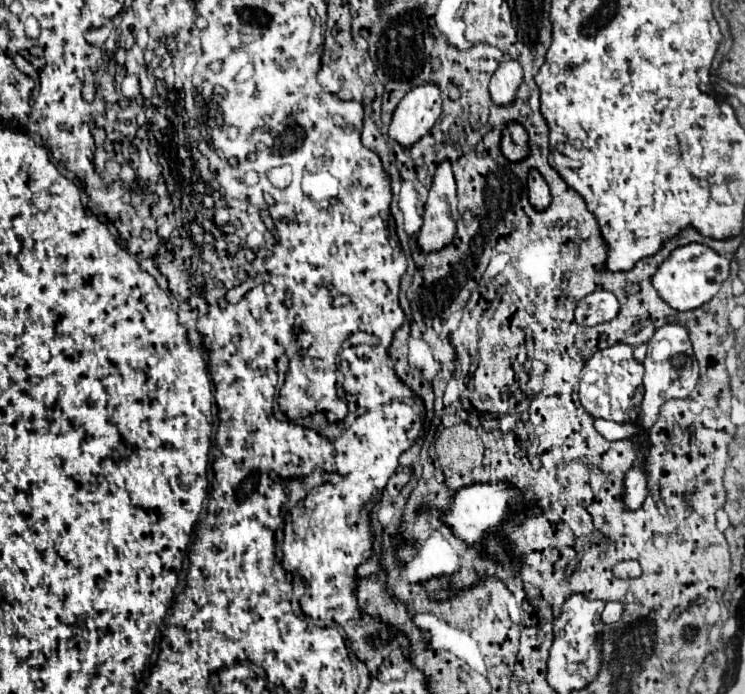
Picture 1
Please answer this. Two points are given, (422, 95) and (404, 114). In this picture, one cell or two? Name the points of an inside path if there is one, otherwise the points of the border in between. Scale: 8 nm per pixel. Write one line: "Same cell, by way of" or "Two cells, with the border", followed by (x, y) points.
Same cell, by way of (411, 107)

